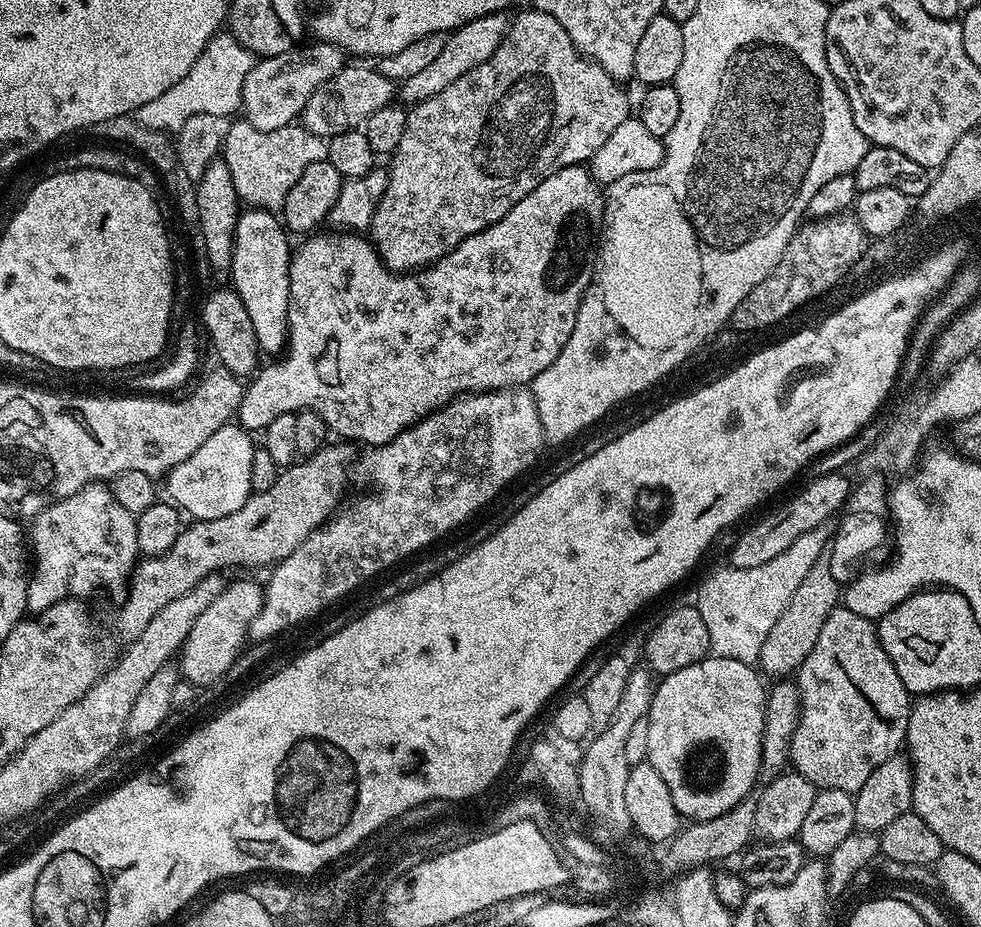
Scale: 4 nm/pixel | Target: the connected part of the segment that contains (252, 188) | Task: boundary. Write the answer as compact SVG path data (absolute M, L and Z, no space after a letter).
M243 118L227 125L222 145L222 159L230 166L230 178L238 198L248 208L265 208L268 212L283 209L286 194L308 167L328 158L328 140L293 122L278 130L258 130Z

